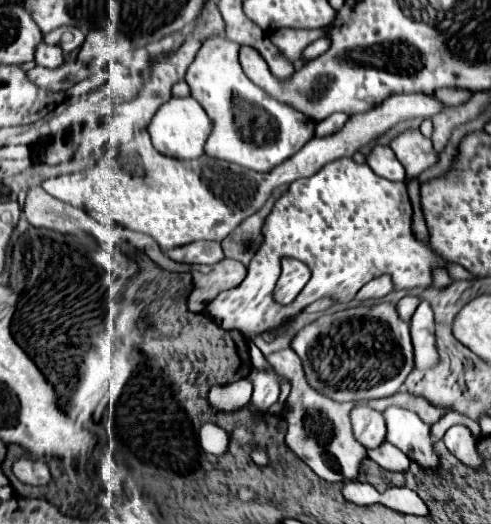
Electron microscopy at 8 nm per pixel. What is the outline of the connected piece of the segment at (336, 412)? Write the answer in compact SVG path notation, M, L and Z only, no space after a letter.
M290 348L270 354L267 361L273 368L289 380L291 384L291 412L285 416L287 428L287 446L303 458L303 462L323 480L327 482L341 482L341 480L355 480L359 472L359 464L365 458L365 448L355 442L349 424L349 410L353 404L335 402L317 390L313 390L303 374L301 359Z

